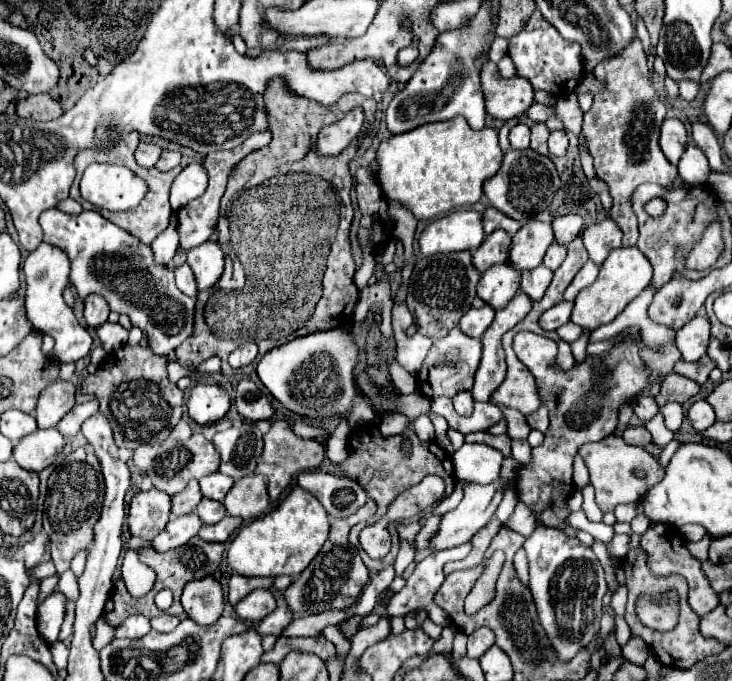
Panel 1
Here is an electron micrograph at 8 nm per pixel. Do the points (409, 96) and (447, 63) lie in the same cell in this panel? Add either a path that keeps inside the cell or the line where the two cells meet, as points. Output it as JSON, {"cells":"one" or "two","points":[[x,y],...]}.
{"cells":"one","points":[[416,99]]}

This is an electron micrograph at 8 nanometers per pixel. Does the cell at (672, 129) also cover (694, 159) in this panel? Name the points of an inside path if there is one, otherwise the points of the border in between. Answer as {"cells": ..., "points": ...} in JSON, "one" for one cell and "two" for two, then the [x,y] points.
{"cells":"two","points":[[677,165],[679,163],[679,160],[681,159],[681,156],[683,155],[683,152],[685,151],[685,148],[690,143]]}

